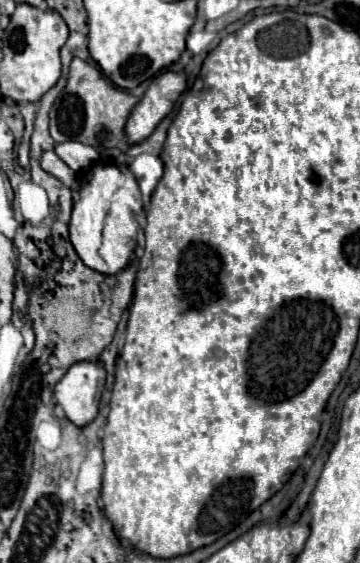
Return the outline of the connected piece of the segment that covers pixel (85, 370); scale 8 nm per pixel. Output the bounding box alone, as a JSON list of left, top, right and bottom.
[56,362,106,426]

